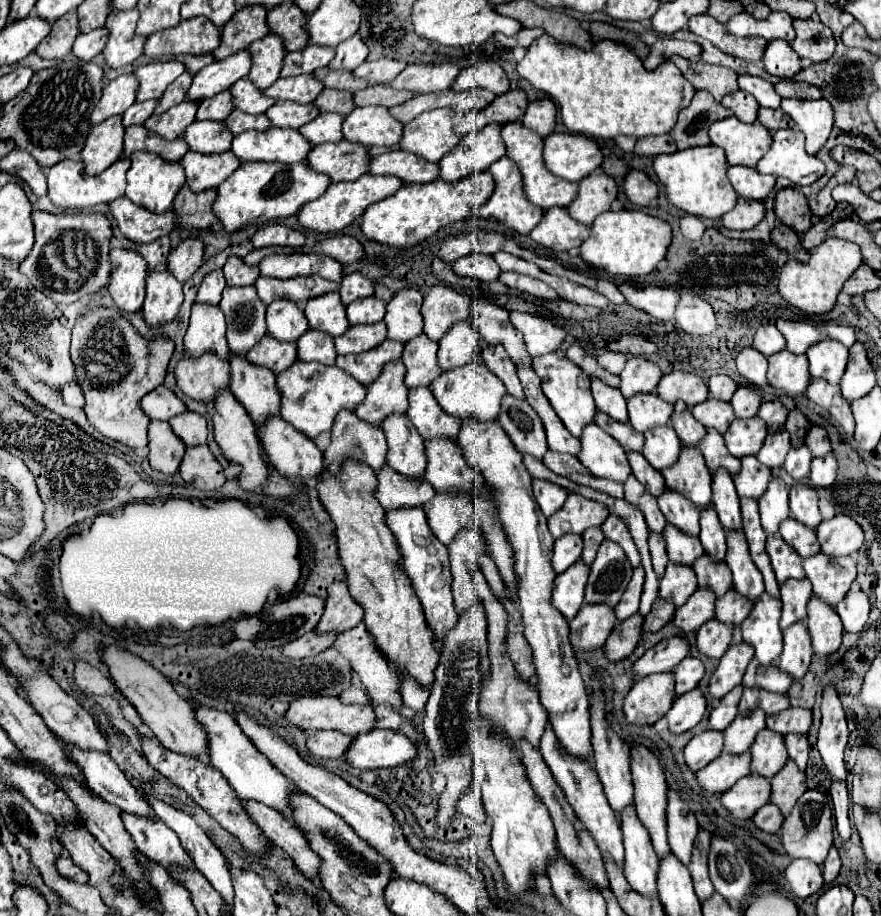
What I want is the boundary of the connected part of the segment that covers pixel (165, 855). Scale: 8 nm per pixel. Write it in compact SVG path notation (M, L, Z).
M121 812L127 832L133 836L137 850L163 868L195 868L189 854L181 848L177 834L161 820Z

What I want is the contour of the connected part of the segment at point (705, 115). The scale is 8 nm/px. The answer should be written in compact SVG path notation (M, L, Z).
M695 92L691 104L679 112L677 124L671 128L671 136L677 144L677 150L693 148L693 146L707 146L709 136L707 130L713 122L731 116L729 108L721 108L719 102L713 100L709 92Z

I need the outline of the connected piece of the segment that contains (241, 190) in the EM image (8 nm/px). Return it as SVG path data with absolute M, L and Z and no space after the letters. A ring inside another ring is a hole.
M243 162L219 188L211 212L227 232L237 232L251 224L271 224L293 216L305 202L317 200L329 186L329 178L313 172L305 162L265 164Z

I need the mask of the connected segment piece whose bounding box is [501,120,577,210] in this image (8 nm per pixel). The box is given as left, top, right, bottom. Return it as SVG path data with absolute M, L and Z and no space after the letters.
M521 120L505 124L501 128L501 138L503 138L503 144L507 148L507 158L511 158L521 170L523 192L525 192L525 196L531 204L539 206L541 210L549 210L553 206L563 206L565 208L577 196L577 184L557 180L551 172L547 172L547 168L543 164L543 140L539 140L539 136L535 136L529 128L525 128L521 124Z

